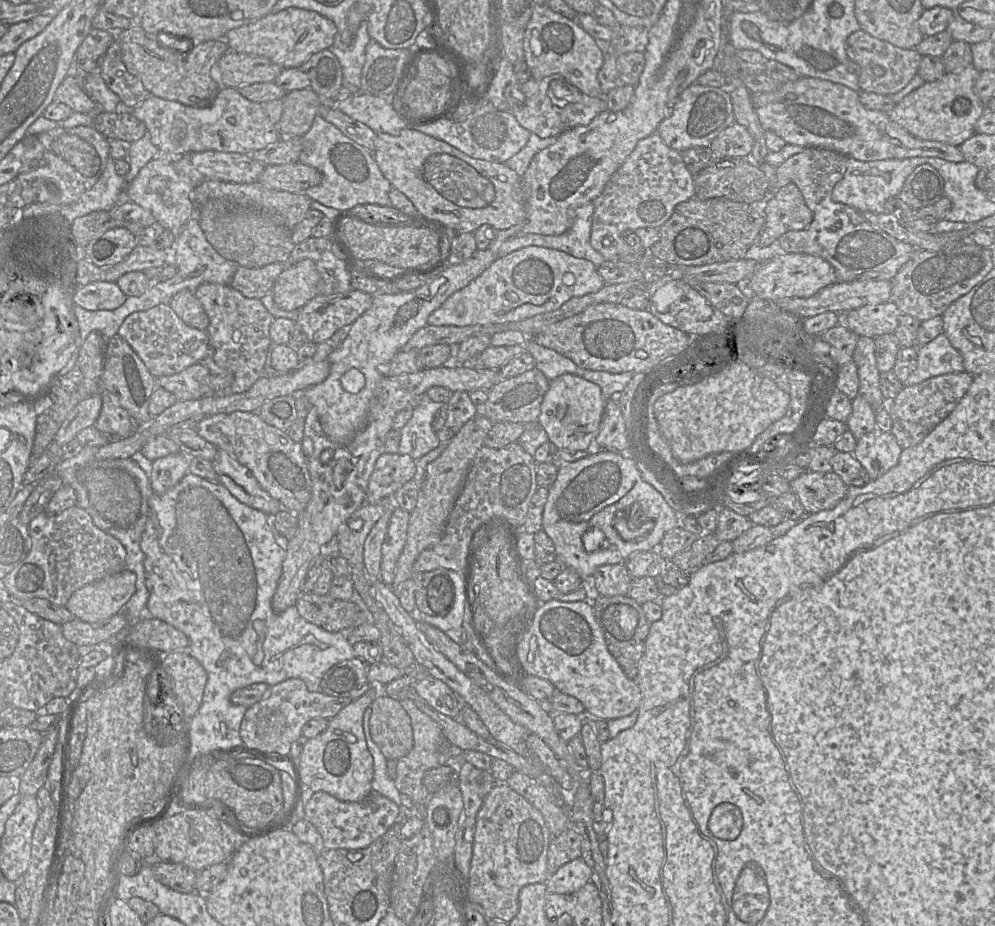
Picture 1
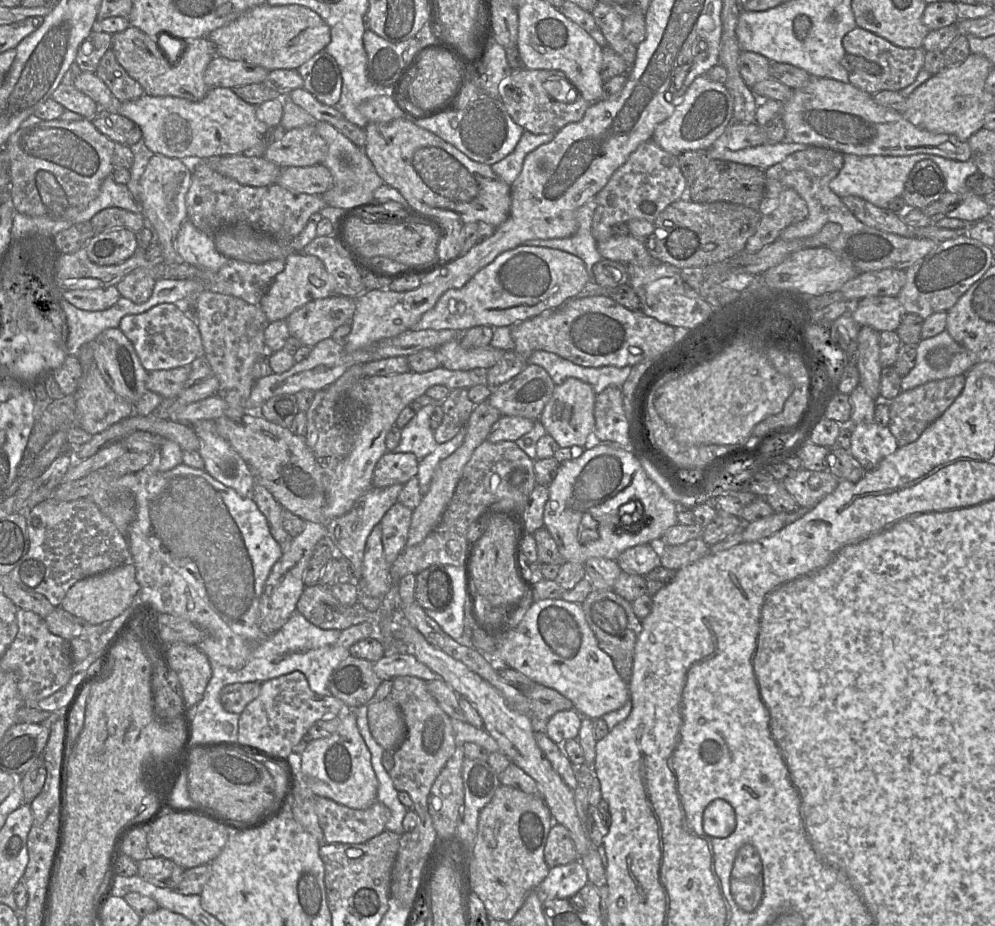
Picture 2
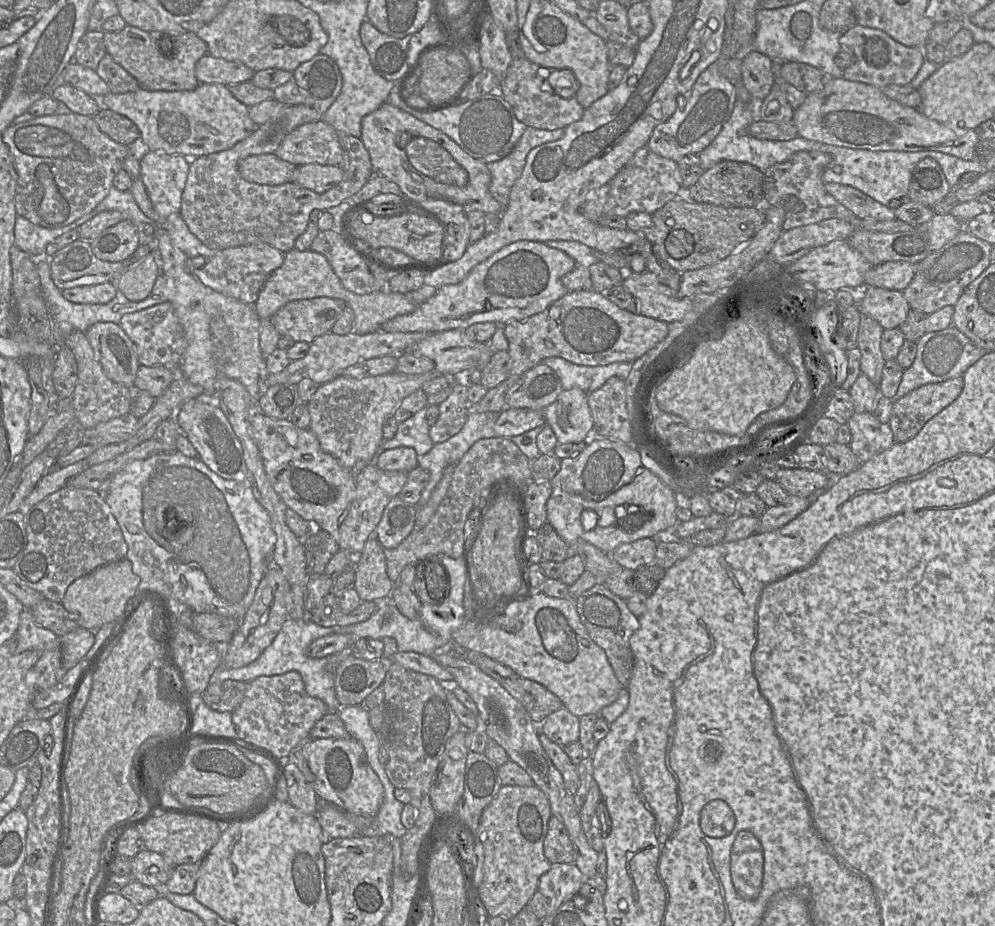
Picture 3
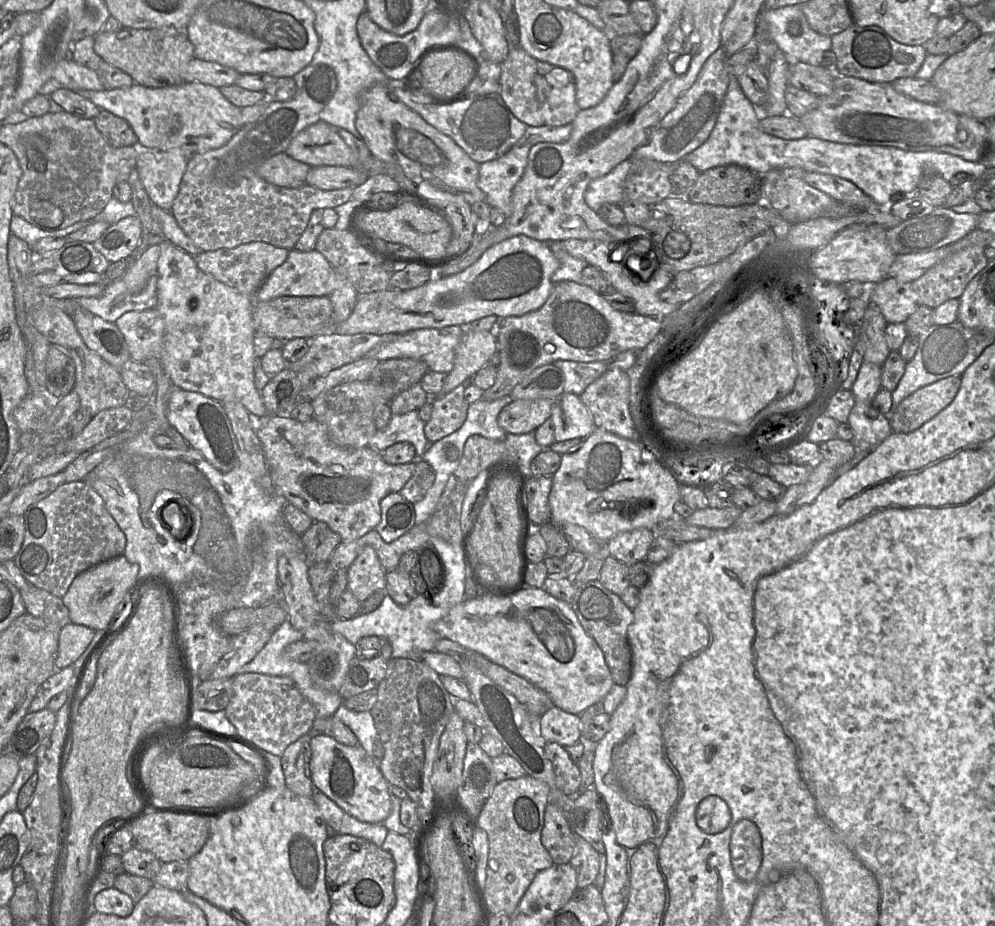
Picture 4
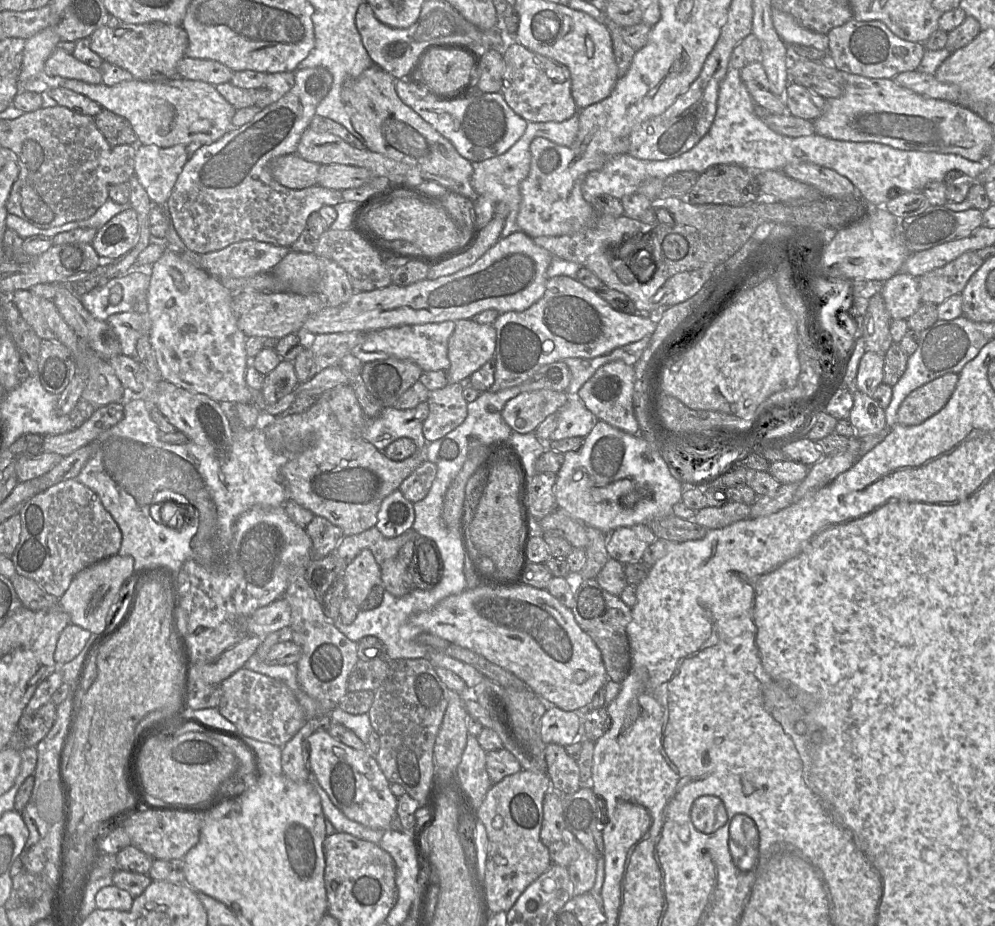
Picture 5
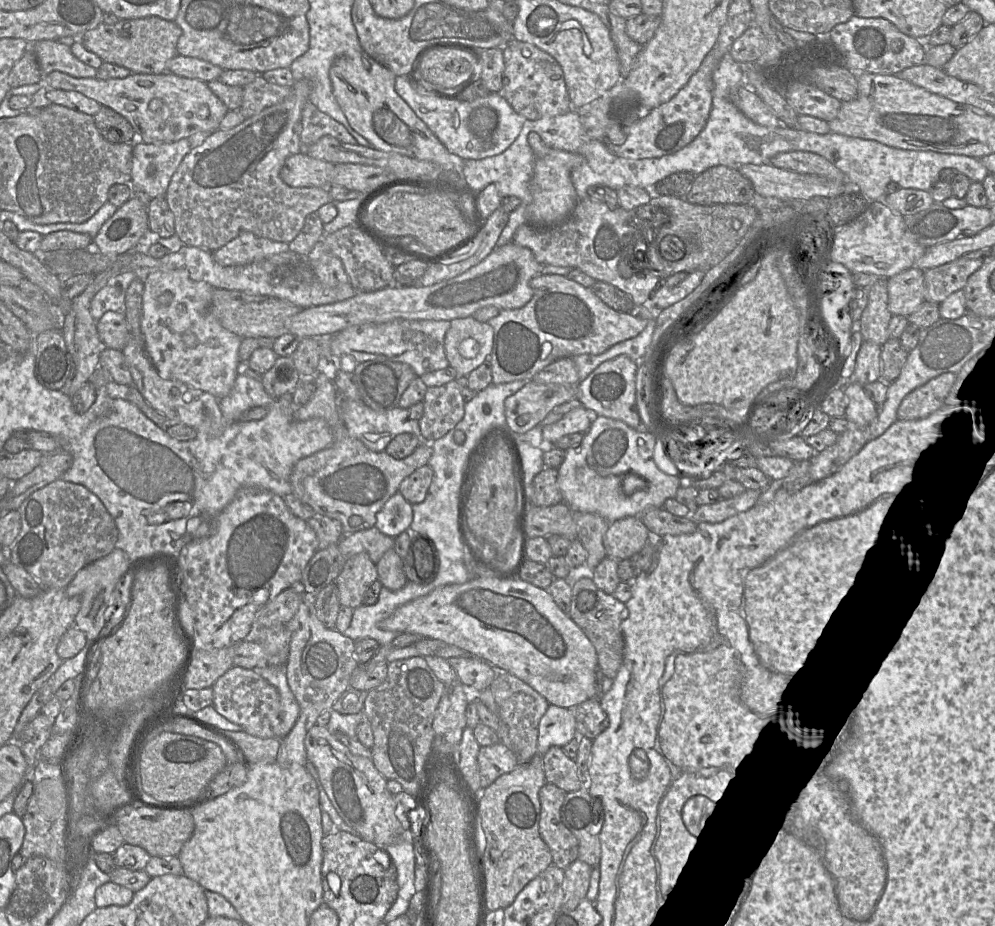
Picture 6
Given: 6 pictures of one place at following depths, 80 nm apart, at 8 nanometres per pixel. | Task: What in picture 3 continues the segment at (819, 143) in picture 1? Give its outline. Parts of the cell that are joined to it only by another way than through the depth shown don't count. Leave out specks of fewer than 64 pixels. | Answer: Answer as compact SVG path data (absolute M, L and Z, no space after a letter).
M827 78L823 88L807 94L804 103L794 110L792 123L800 137L839 147L870 151L938 151L965 161L976 160L978 134L976 129L954 131L950 127L926 117L918 108L904 106L888 98L881 88L873 85Z

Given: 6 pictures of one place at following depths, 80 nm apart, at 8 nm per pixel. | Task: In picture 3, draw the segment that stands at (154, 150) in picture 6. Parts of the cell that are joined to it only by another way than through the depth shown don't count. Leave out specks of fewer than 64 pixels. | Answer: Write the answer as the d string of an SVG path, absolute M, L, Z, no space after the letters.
M150 151L140 159L141 179L161 217L180 212L189 167L187 157L180 154Z

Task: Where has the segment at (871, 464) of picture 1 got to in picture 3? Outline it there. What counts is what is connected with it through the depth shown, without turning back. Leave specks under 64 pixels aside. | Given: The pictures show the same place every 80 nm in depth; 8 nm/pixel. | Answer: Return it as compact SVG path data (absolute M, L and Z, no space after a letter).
M855 412L847 424L852 435L849 446L861 463L868 462L895 443L889 424L880 422L872 412Z

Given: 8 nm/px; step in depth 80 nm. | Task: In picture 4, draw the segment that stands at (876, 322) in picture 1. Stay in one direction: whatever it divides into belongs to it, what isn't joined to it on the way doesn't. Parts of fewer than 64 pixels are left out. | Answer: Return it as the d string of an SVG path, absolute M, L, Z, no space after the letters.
M891 277L876 284L870 303L879 308L887 324L904 323L918 307L911 283Z

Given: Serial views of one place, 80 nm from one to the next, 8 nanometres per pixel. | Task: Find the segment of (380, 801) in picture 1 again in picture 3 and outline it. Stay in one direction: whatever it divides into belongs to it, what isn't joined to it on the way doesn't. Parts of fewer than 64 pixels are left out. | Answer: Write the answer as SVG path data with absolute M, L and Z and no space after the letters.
M317 795L317 814L323 830L322 844L333 838L374 837L383 835L375 817L363 817L337 807Z

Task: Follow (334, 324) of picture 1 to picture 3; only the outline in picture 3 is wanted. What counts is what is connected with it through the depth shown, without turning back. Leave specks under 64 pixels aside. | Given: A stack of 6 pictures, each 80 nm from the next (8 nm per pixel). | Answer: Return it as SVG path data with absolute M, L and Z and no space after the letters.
M329 297L295 300L281 307L269 319L269 322L281 336L289 336L295 342L307 342L310 344L315 338L331 332L333 325L339 319L346 306L344 301Z

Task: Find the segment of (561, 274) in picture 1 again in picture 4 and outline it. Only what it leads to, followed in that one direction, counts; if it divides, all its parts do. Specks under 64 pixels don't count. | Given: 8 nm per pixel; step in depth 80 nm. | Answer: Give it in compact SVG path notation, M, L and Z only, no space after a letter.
M516 235L489 247L475 263L459 273L443 277L434 276L422 286L409 290L388 288L358 295L349 318L340 323L331 321L329 331L324 332L335 334L403 334L423 328L468 325L472 321L489 315L496 315L499 318L522 316L539 309L546 302L554 286L551 276L558 267L559 261L548 247L547 242L526 235Z

